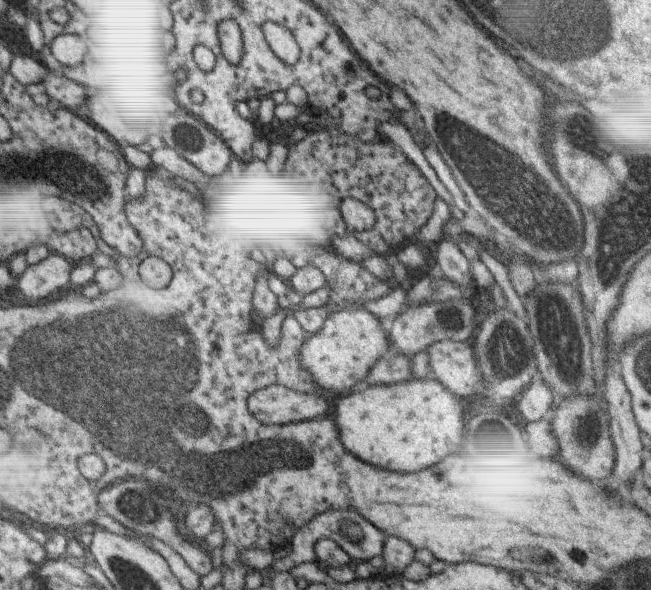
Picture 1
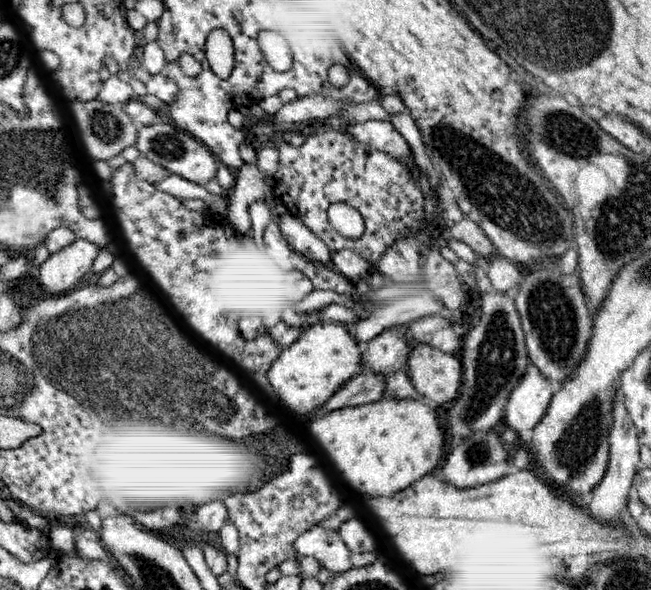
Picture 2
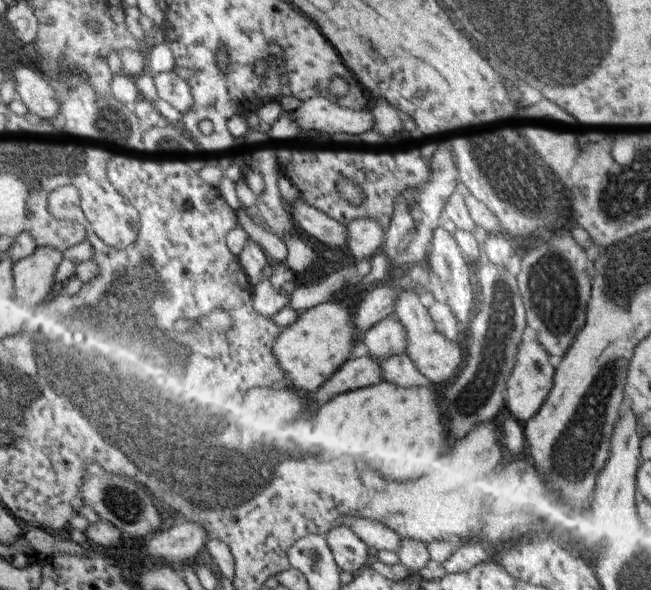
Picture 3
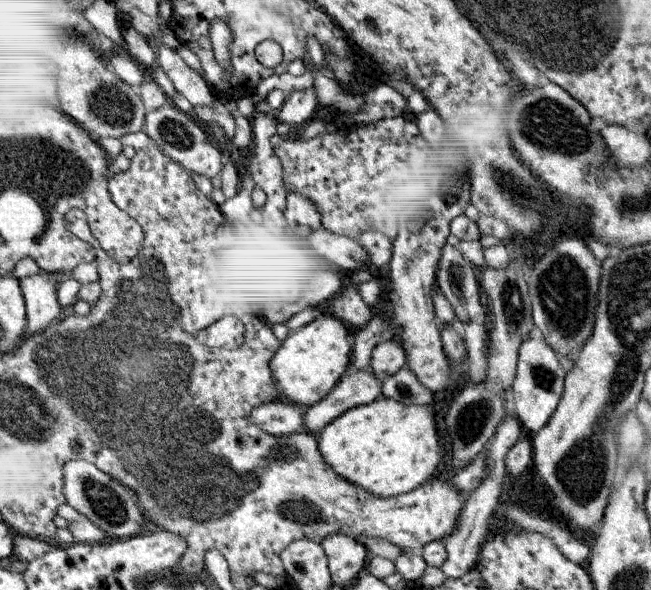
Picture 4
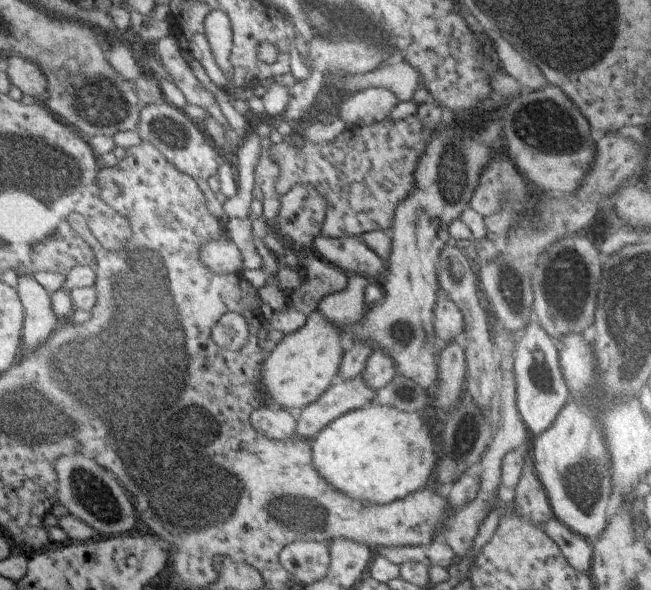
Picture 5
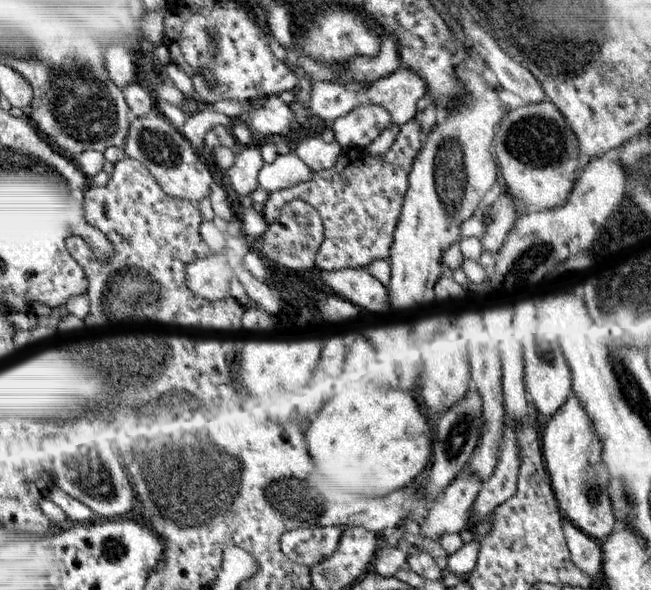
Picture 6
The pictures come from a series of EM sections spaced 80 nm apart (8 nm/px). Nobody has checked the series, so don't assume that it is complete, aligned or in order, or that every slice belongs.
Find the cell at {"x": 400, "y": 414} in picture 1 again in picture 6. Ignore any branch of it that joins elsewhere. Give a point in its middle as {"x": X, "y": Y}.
{"x": 372, "y": 443}

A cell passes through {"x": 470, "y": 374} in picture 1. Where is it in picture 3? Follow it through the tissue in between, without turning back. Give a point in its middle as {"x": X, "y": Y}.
{"x": 437, "y": 357}

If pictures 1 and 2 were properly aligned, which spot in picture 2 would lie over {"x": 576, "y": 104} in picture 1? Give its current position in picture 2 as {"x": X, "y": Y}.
{"x": 571, "y": 108}

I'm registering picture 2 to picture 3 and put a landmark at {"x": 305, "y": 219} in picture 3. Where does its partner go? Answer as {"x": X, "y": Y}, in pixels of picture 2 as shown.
{"x": 302, "y": 244}

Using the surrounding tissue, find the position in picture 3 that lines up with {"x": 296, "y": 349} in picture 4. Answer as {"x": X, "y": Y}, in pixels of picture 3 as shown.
{"x": 288, "y": 338}

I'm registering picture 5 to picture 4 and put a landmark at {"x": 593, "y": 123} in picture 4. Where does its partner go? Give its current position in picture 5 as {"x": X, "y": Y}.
{"x": 593, "y": 123}

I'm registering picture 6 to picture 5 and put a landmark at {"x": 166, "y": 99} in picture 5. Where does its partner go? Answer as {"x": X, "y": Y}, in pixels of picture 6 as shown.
{"x": 162, "y": 115}

